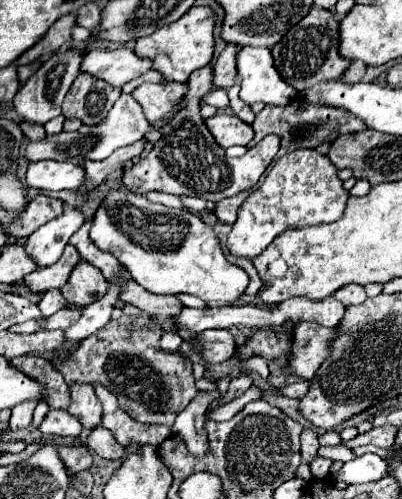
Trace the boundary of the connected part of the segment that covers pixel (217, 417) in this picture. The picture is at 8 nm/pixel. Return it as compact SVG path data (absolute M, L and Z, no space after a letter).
M250 387L248 393L244 393L244 395L241 395L226 405L213 409L210 414L206 416L206 419L214 421L228 421L240 412L247 403L254 401L254 399L258 399L260 393L262 393L262 389L258 389L258 387Z

